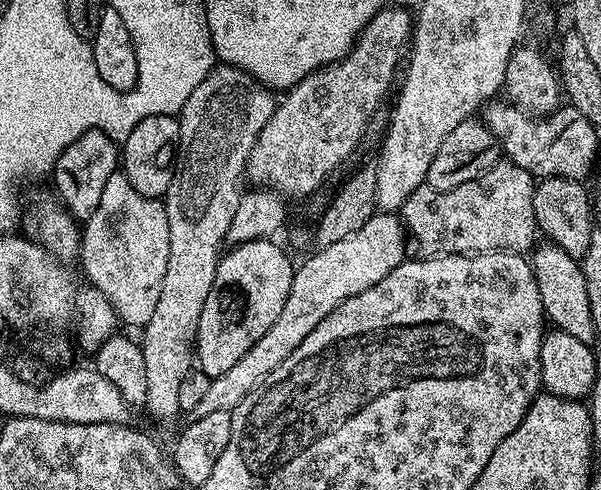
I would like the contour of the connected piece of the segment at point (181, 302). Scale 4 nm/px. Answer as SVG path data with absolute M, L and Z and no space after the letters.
M217 63L194 86L194 94L186 98L178 113L180 121L180 150L176 158L176 173L168 193L162 197L166 218L170 222L170 262L166 262L166 278L162 282L162 294L158 294L158 306L150 322L142 329L142 358L146 358L146 402L143 407L156 416L172 416L181 411L178 389L182 378L194 367L198 318L202 318L202 306L206 306L206 294L214 286L216 266L220 263L222 249L228 240L228 231L234 222L234 214L240 205L242 187L248 171L250 150L262 134L262 128L274 114L278 100L273 89L259 84L248 72L235 64Z

